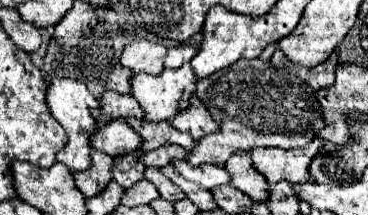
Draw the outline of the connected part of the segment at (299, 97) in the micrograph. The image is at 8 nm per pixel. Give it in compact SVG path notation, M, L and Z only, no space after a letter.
M275 50L269 62L241 58L235 64L197 80L195 94L207 106L215 122L219 122L219 130L199 140L187 158L189 164L225 164L235 150L251 150L255 146L289 150L311 142L315 132L323 128L323 116L319 102L315 100L315 90L299 76L301 70L305 68L291 64L281 50Z

